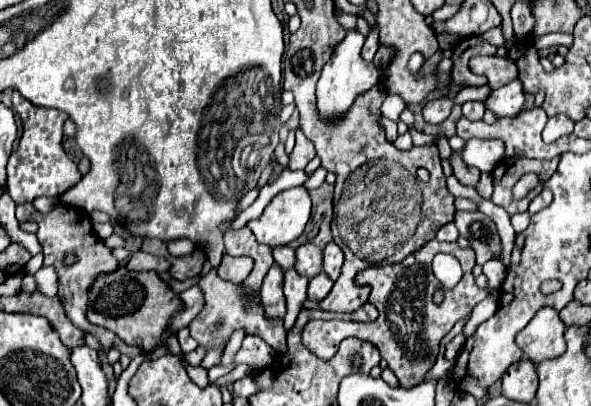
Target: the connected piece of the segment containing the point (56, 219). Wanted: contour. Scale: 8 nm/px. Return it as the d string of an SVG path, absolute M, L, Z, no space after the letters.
M22 203L16 207L16 219L20 223L24 221L36 221L38 223L38 241L44 247L44 265L52 265L56 267L58 275L60 275L60 291L58 295L62 295L64 299L64 309L68 319L80 327L86 333L92 333L100 339L100 343L104 345L104 349L108 351L112 347L114 341L114 333L102 327L94 327L92 323L88 323L86 319L86 309L88 309L88 289L90 285L94 285L94 281L98 279L98 275L102 273L112 273L118 267L118 259L112 255L112 249L104 245L104 241L94 233L92 229L92 221L90 215L84 213L82 209L58 203L52 211L48 213L38 213L34 209L32 203Z

